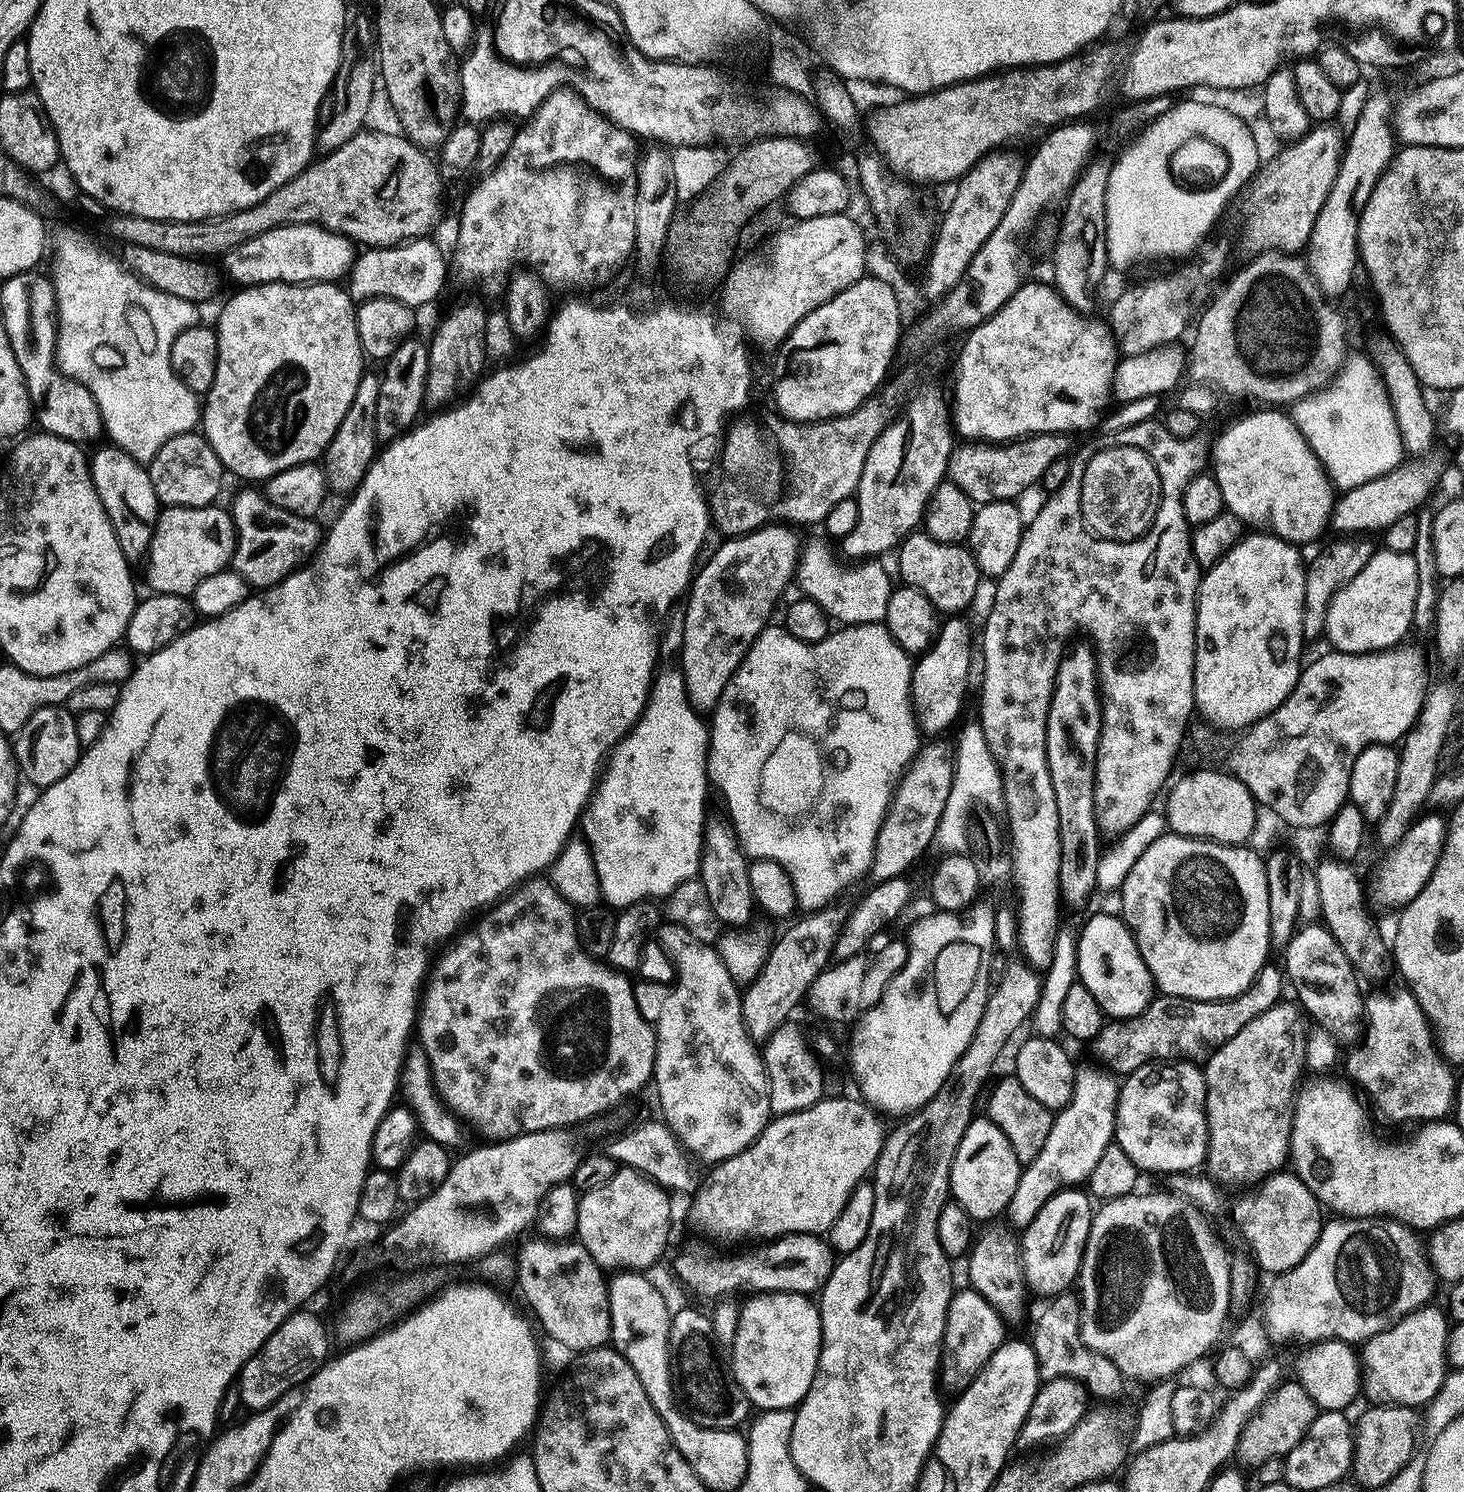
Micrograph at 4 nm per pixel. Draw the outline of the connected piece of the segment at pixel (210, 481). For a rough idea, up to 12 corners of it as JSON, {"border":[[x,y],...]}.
{"border":[[196,430],[146,469],[159,503],[209,507],[226,469]]}

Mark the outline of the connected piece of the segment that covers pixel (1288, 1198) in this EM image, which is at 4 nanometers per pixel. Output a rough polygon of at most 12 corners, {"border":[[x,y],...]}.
{"border":[[1290,1170],[1232,1208],[1259,1269],[1302,1262],[1324,1225],[1316,1195]]}

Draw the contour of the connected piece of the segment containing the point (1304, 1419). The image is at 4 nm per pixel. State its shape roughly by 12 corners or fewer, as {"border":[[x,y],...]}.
{"border":[[1285,1379],[1246,1422],[1235,1455],[1285,1457],[1316,1421],[1314,1398]]}

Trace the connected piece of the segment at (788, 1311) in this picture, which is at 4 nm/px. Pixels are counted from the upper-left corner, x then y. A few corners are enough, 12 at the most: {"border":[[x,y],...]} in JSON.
{"border":[[800,1292],[739,1305],[732,1373],[749,1405],[795,1409],[820,1361]]}

